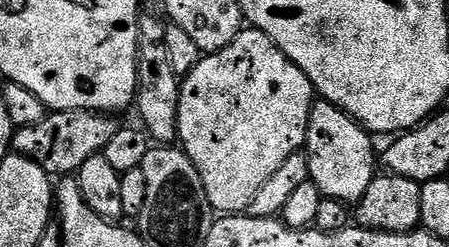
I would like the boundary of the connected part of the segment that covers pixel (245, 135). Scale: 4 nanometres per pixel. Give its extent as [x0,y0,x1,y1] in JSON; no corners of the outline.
[178,29,317,215]

